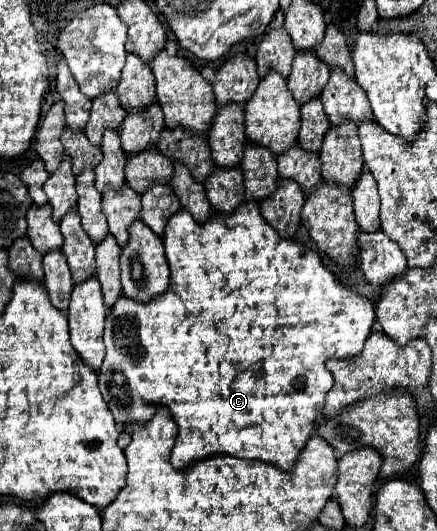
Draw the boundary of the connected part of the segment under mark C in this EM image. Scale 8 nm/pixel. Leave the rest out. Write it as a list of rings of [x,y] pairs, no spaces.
[[[242,201],[232,213],[214,211],[204,223],[198,223],[186,209],[180,209],[168,219],[164,235],[162,235],[162,243],[164,243],[166,259],[170,265],[168,289],[152,297],[148,303],[134,301],[126,295],[120,295],[106,315],[106,329],[104,329],[106,357],[98,371],[98,387],[100,387],[104,401],[110,405],[110,411],[116,423],[126,425],[130,421],[148,421],[148,417],[154,413],[154,409],[150,409],[150,403],[166,405],[180,429],[180,437],[176,439],[176,445],[172,451],[174,467],[178,469],[188,467],[194,461],[200,461],[214,453],[226,453],[226,455],[234,455],[240,459],[260,459],[266,463],[274,463],[280,469],[290,469],[302,445],[306,445],[306,439],[312,435],[314,423],[320,417],[322,407],[324,407],[324,397],[334,385],[332,373],[324,365],[326,359],[330,357],[346,359],[362,351],[364,341],[368,333],[372,331],[372,323],[376,319],[374,303],[368,301],[368,297],[356,293],[346,283],[338,281],[338,277],[322,263],[322,257],[316,251],[306,249],[296,239],[280,237],[278,231],[272,225],[268,225],[268,221],[260,215],[258,201]]]

